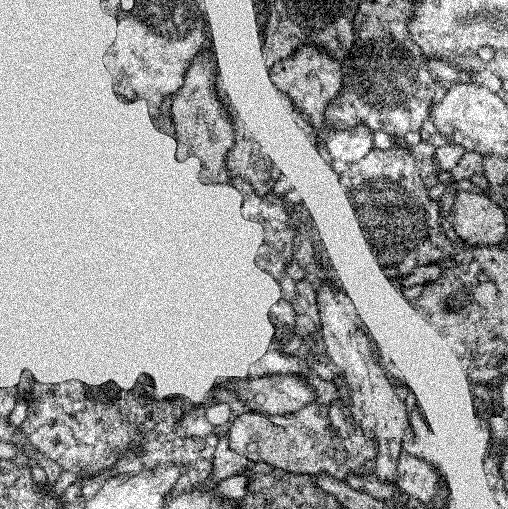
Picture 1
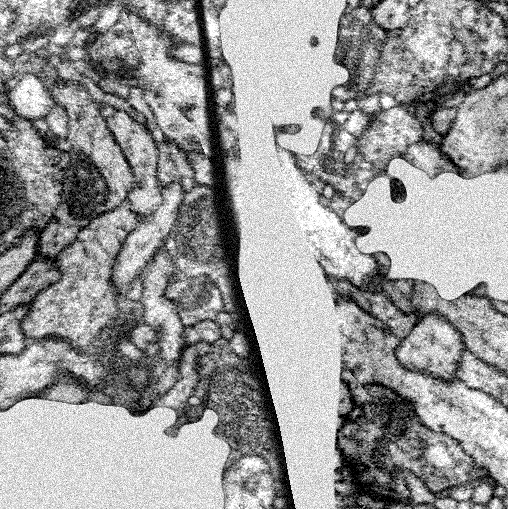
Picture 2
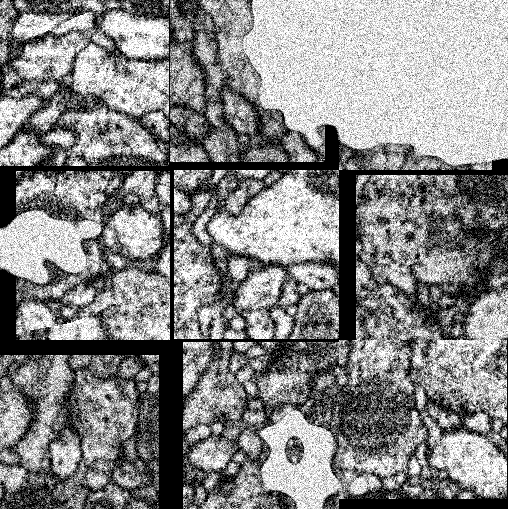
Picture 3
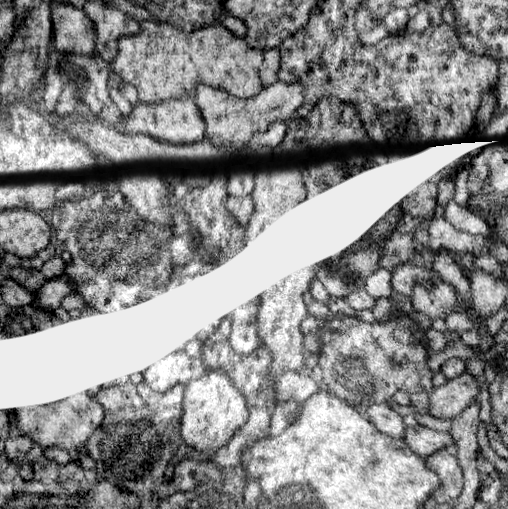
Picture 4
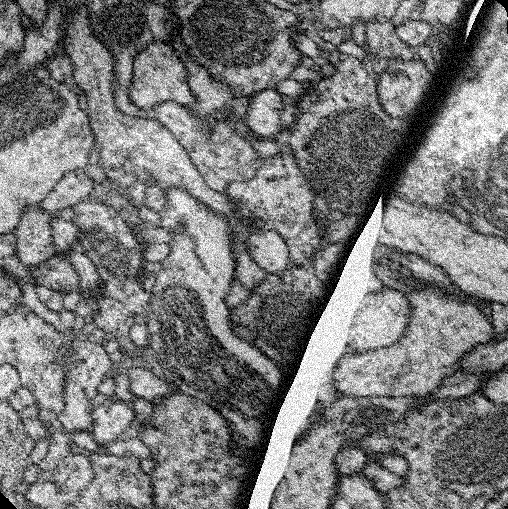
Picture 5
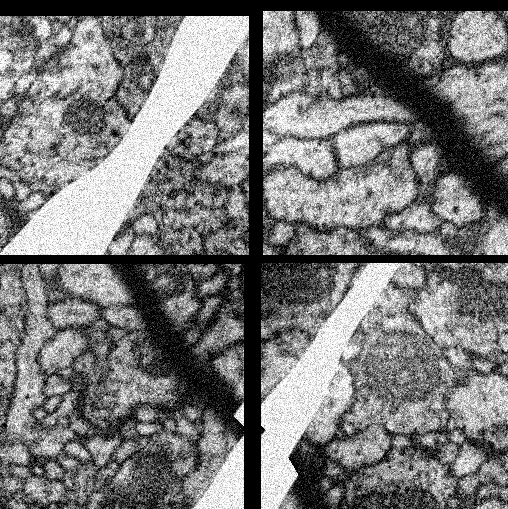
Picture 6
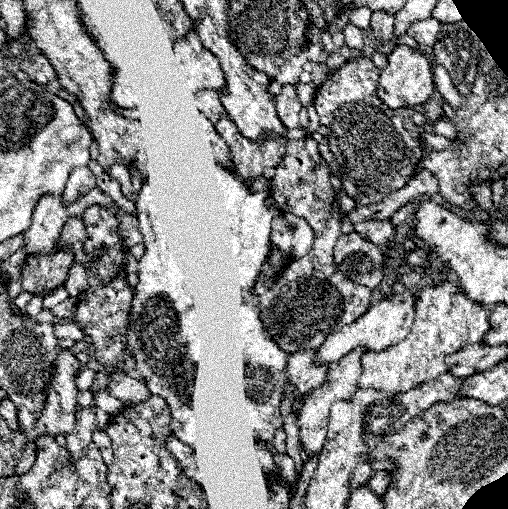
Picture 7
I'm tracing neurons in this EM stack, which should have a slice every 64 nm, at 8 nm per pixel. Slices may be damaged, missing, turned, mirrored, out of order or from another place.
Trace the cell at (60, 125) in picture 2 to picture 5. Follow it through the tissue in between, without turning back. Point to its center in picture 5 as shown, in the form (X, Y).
(351, 460)

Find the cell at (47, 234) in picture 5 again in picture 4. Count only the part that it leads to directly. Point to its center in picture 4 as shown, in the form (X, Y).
(448, 400)

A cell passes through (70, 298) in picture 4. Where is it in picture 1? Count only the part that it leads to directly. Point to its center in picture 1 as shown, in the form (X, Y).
(424, 149)

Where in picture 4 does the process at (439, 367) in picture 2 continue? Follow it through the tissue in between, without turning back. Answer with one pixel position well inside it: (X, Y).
(211, 412)

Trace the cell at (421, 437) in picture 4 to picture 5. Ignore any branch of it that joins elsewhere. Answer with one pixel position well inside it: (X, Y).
(5, 245)

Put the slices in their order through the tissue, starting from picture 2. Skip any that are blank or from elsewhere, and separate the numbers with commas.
2, 7, 5, 3, 1, 6, 4

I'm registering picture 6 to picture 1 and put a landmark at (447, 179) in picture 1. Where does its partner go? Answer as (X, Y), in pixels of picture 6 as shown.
(473, 479)

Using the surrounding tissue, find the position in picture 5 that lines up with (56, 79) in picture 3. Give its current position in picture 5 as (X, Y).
(331, 409)

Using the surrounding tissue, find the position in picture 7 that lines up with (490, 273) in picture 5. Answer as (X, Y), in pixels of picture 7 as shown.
(505, 276)

